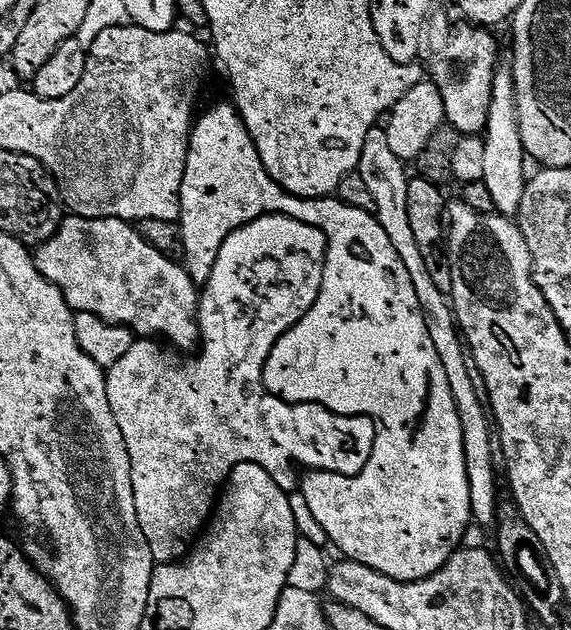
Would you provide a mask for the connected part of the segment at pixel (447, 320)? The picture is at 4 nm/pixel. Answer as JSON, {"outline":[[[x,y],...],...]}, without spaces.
{"outline":[[[380,125],[370,127],[367,136],[364,137],[364,145],[361,146],[356,173],[364,177],[364,185],[368,185],[368,193],[372,193],[374,198],[373,210],[412,277],[416,297],[420,301],[422,312],[426,314],[426,324],[428,333],[432,337],[432,345],[436,345],[436,353],[444,365],[444,373],[448,377],[448,385],[452,389],[452,397],[456,401],[458,416],[462,422],[466,472],[470,485],[470,510],[473,518],[493,520],[496,515],[493,463],[494,455],[496,459],[496,439],[492,434],[492,419],[488,414],[487,404],[480,394],[480,387],[476,382],[471,360],[468,358],[467,344],[455,319],[451,300],[447,292],[438,287],[436,281],[432,281],[424,265],[424,257],[416,245],[411,211],[412,195],[410,199],[410,187],[406,184],[404,167],[403,160],[398,159],[388,145],[385,128]]]}

